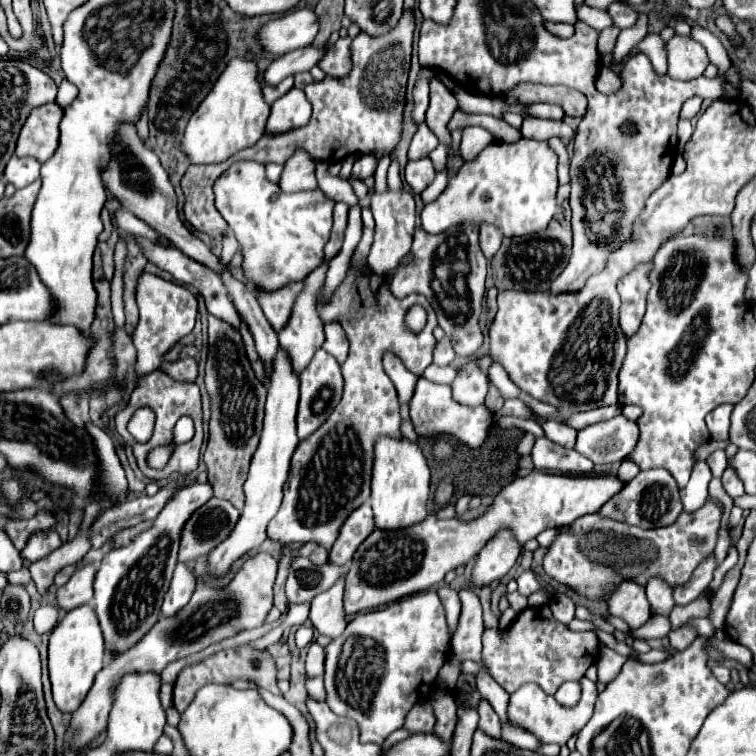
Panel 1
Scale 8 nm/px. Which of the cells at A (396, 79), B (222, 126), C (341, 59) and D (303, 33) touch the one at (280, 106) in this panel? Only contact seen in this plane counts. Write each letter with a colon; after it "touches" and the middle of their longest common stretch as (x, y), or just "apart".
A: touches (296, 127)
B: touches (267, 118)
C: apart
D: apart

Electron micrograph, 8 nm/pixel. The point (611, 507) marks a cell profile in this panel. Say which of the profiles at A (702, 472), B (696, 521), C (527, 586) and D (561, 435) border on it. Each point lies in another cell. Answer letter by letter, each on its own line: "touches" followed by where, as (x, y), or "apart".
A: touches (680, 500)
B: touches (662, 525)
C: apart
D: apart

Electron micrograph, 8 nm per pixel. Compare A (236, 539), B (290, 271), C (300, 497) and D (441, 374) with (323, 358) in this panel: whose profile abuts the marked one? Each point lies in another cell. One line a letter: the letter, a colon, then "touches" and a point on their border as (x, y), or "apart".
A: touches (297, 408)
B: apart
C: touches (322, 423)
D: apart

